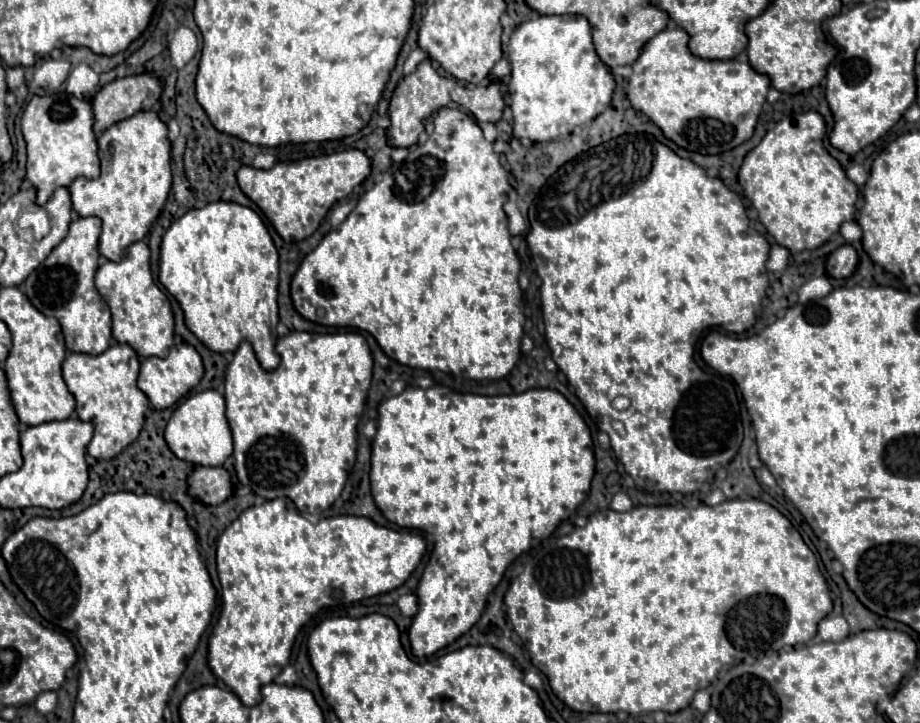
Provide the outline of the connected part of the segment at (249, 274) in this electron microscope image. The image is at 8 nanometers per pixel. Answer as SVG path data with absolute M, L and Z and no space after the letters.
M214 202L214 204L206 204L202 210L190 210L186 212L182 218L178 218L164 234L162 238L162 244L160 244L160 270L158 270L158 280L160 284L178 300L182 312L184 312L184 322L188 326L188 330L206 346L210 348L212 352L218 352L218 354L226 354L226 352L234 352L238 348L238 344L242 340L248 340L256 352L256 358L260 362L260 366L264 370L276 370L280 358L278 354L274 352L274 344L276 344L276 326L278 326L278 304L276 304L276 298L278 298L278 252L274 248L274 242L262 222L262 218L250 210L250 208L244 208L240 204L232 204L232 202Z

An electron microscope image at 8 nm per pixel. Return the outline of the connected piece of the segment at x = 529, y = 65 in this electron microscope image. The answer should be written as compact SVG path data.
M564 14L526 20L512 32L506 54L512 68L508 106L512 110L514 138L530 142L558 140L608 108L614 78L594 52L590 24L584 16Z

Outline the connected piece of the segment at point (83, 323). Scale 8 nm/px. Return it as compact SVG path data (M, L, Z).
M78 218L70 224L68 236L50 252L50 256L20 284L20 290L46 316L56 316L70 352L82 352L90 356L102 354L112 342L112 318L108 306L94 288L94 274L98 270L98 236L100 220Z

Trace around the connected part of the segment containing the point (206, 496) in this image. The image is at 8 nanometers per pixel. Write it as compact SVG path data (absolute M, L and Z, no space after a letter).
M196 466L194 472L188 476L186 484L188 484L188 494L208 506L222 504L232 494L230 474L222 466L218 468Z

